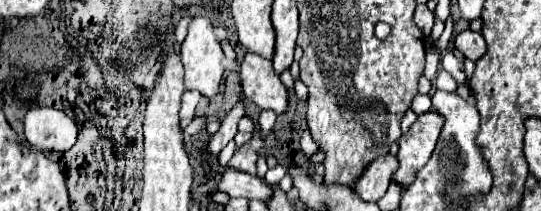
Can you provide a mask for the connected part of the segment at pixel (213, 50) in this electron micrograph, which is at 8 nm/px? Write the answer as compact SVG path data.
M194 17L188 25L188 35L180 45L180 61L184 65L184 85L186 89L196 89L204 97L214 97L220 89L224 73L224 53L214 35L214 27L208 17Z

